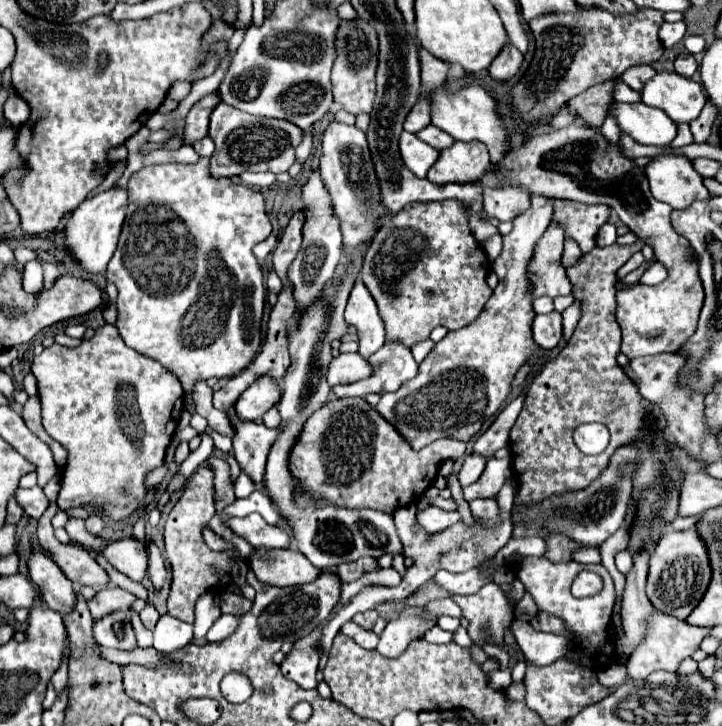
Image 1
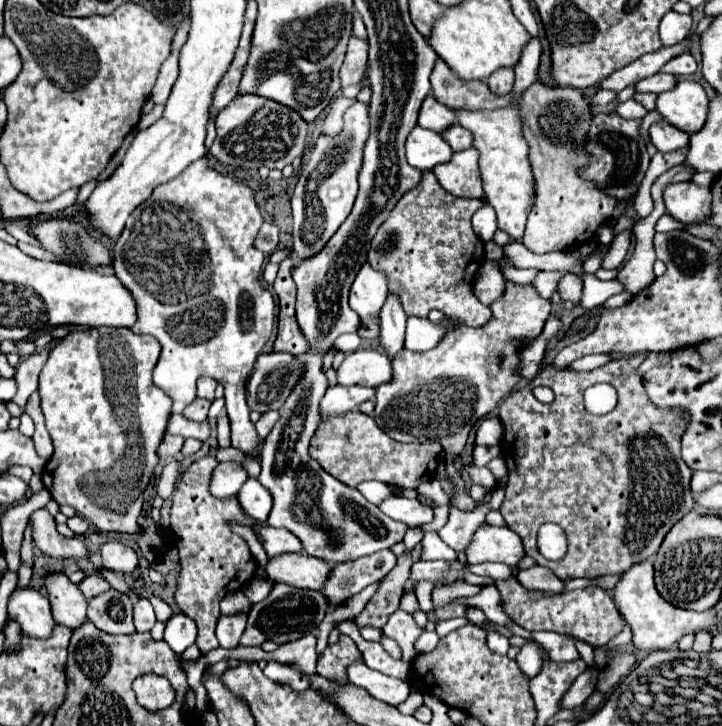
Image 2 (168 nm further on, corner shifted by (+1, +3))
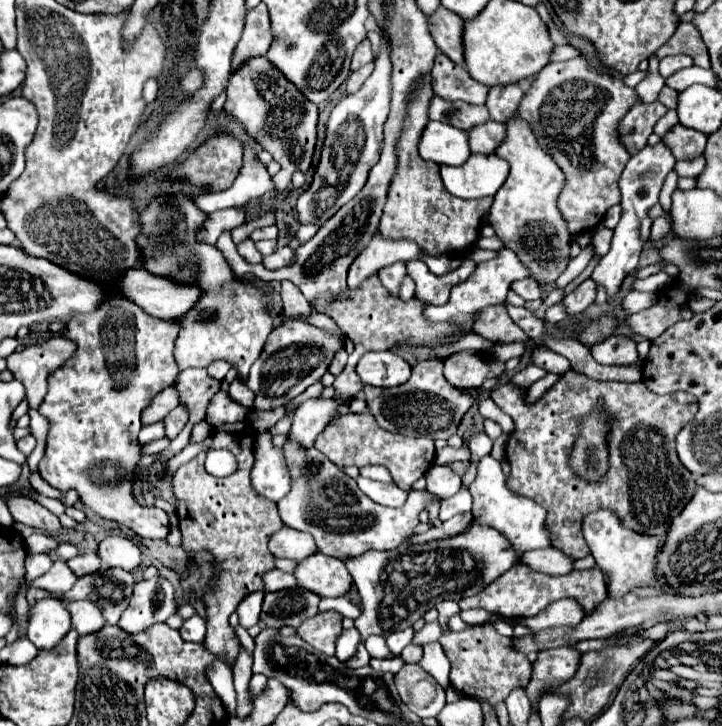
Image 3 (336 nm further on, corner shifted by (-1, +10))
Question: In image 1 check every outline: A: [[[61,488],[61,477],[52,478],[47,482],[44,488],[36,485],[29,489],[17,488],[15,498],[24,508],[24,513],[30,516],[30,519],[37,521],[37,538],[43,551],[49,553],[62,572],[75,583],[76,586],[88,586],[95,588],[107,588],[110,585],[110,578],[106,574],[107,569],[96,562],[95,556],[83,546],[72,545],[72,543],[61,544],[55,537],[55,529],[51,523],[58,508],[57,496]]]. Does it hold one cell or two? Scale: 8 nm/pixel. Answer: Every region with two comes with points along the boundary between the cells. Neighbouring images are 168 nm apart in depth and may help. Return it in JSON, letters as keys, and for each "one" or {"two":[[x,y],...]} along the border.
{"A":{"two":[[43,488],[43,493],[48,500],[48,507],[36,520]]}}

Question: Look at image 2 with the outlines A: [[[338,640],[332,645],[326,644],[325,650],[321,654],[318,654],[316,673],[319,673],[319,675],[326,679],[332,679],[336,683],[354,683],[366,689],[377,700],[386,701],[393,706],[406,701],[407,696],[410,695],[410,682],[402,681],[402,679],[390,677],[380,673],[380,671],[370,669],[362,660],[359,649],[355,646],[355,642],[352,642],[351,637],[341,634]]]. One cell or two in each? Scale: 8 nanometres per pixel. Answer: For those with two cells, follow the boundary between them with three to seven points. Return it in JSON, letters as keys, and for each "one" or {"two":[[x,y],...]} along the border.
{"A":{"two":[[361,660],[354,660],[346,668],[345,672],[348,681]]}}

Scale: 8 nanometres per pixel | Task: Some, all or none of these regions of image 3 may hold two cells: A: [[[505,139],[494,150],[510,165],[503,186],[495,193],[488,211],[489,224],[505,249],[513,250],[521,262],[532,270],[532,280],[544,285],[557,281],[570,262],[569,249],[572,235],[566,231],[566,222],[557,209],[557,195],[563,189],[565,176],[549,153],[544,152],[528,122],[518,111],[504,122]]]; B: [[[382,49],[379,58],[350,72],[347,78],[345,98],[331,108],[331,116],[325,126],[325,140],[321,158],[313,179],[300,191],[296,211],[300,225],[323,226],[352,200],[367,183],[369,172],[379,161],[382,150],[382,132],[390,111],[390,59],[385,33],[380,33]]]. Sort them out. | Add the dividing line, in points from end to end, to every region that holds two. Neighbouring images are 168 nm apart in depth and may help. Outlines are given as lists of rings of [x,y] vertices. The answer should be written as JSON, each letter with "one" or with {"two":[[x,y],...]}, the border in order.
{"A":"one","B":{"two":[[374,61],[372,71],[360,88],[354,93],[346,95]]}}

